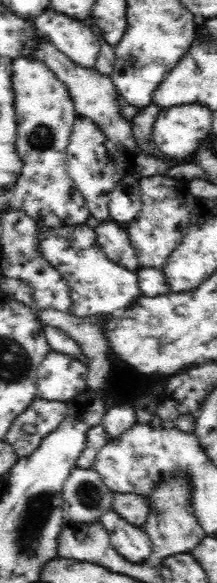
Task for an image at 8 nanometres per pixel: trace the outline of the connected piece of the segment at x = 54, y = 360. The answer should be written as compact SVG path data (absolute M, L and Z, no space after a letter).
M51 350L37 370L37 396L69 401L87 388L88 373L88 368L76 358Z

